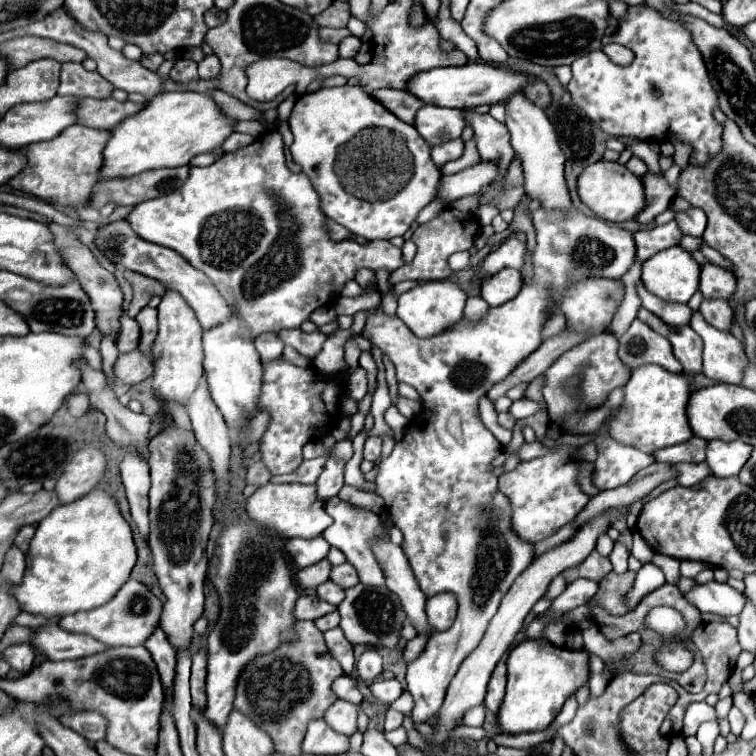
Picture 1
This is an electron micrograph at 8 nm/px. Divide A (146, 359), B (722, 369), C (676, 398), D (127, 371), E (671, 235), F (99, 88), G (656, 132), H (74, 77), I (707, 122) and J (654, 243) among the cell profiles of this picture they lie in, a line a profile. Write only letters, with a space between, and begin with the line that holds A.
A D
B
C
E J
F H
G I

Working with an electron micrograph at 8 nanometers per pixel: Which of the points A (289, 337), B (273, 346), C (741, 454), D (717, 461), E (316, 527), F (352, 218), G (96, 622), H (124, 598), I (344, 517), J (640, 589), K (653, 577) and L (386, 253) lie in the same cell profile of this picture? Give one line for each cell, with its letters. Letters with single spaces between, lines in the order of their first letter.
A
B
C D
E
F
G H
I
J K
L

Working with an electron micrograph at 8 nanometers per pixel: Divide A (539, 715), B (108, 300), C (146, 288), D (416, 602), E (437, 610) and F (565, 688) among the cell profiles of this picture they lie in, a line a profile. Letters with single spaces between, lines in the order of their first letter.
A F
B
C
D
E

